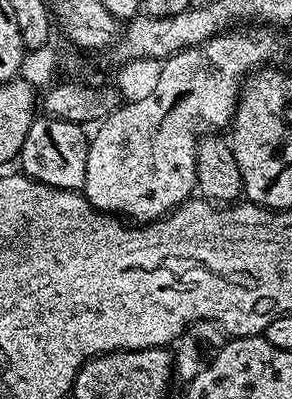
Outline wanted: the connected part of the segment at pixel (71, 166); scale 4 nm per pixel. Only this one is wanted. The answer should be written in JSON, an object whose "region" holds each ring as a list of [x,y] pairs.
{"region":[[[52,117],[34,118],[31,129],[27,129],[27,141],[19,156],[20,170],[29,178],[43,185],[51,185],[64,191],[81,191],[87,177],[87,153],[90,136],[79,123]]]}

